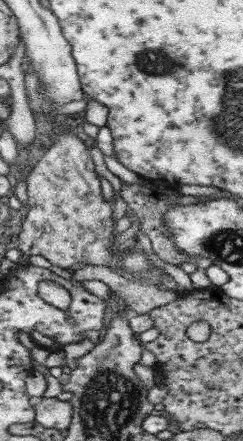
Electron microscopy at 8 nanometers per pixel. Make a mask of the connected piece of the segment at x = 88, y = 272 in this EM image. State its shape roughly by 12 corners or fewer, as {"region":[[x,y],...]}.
{"region":[[105,265],[74,270],[77,282],[98,280],[130,311],[167,305],[179,292],[158,289],[112,272]]}

